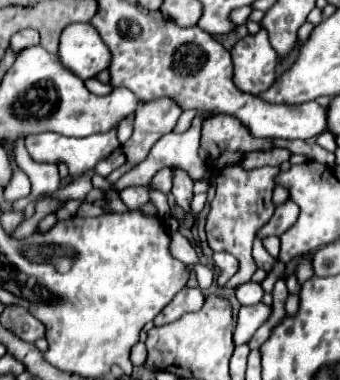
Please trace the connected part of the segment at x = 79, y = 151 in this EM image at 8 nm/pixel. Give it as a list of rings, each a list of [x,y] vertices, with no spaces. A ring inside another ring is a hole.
[[[112,128],[106,134],[94,134],[88,138],[66,138],[62,134],[56,132],[42,132],[42,134],[30,134],[26,138],[26,150],[28,154],[36,160],[36,162],[52,162],[58,164],[60,160],[68,164],[70,174],[82,174],[86,170],[90,170],[92,166],[96,166],[100,160],[108,158],[116,148],[120,148],[118,142],[118,128]]]

